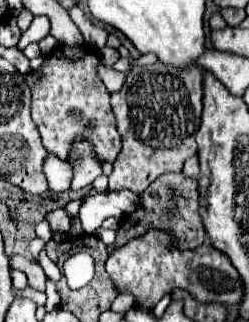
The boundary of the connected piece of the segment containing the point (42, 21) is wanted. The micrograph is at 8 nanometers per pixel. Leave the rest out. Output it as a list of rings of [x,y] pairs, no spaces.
[[[34,16],[30,28],[22,34],[22,38],[18,42],[18,48],[24,50],[30,42],[34,42],[32,38],[40,38],[42,40],[44,36],[48,36],[48,18],[46,16]]]

